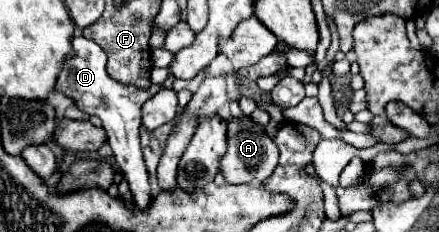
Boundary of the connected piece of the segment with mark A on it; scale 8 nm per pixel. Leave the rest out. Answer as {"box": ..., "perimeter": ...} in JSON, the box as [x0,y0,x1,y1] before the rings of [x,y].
{"box":[220,116,278,186],"perimeter":[[[250,116],[244,118],[228,118],[226,128],[226,154],[220,158],[220,174],[228,184],[254,184],[262,186],[274,168],[278,166],[278,148],[270,136],[266,136],[264,128],[256,124]]]}

